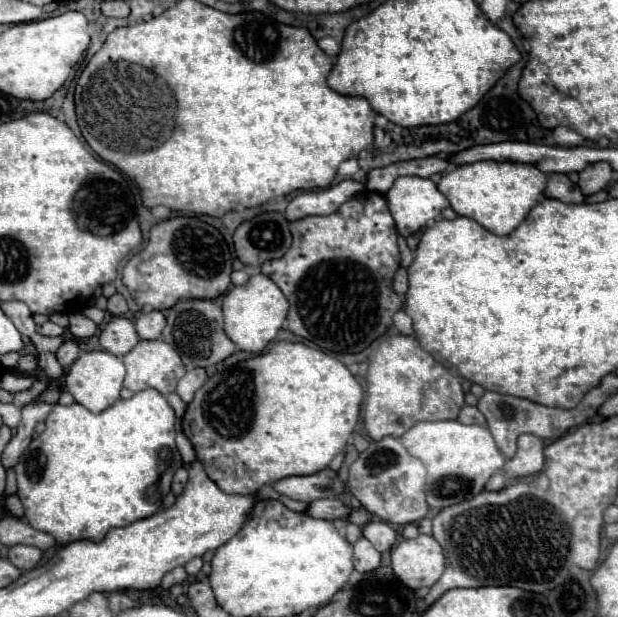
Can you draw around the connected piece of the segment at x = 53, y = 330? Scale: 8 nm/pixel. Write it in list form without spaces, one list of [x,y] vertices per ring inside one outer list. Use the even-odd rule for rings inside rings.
[[[48,320],[48,322],[44,322],[44,324],[38,326],[38,332],[40,332],[42,336],[62,336],[62,334],[64,334],[64,328]]]

